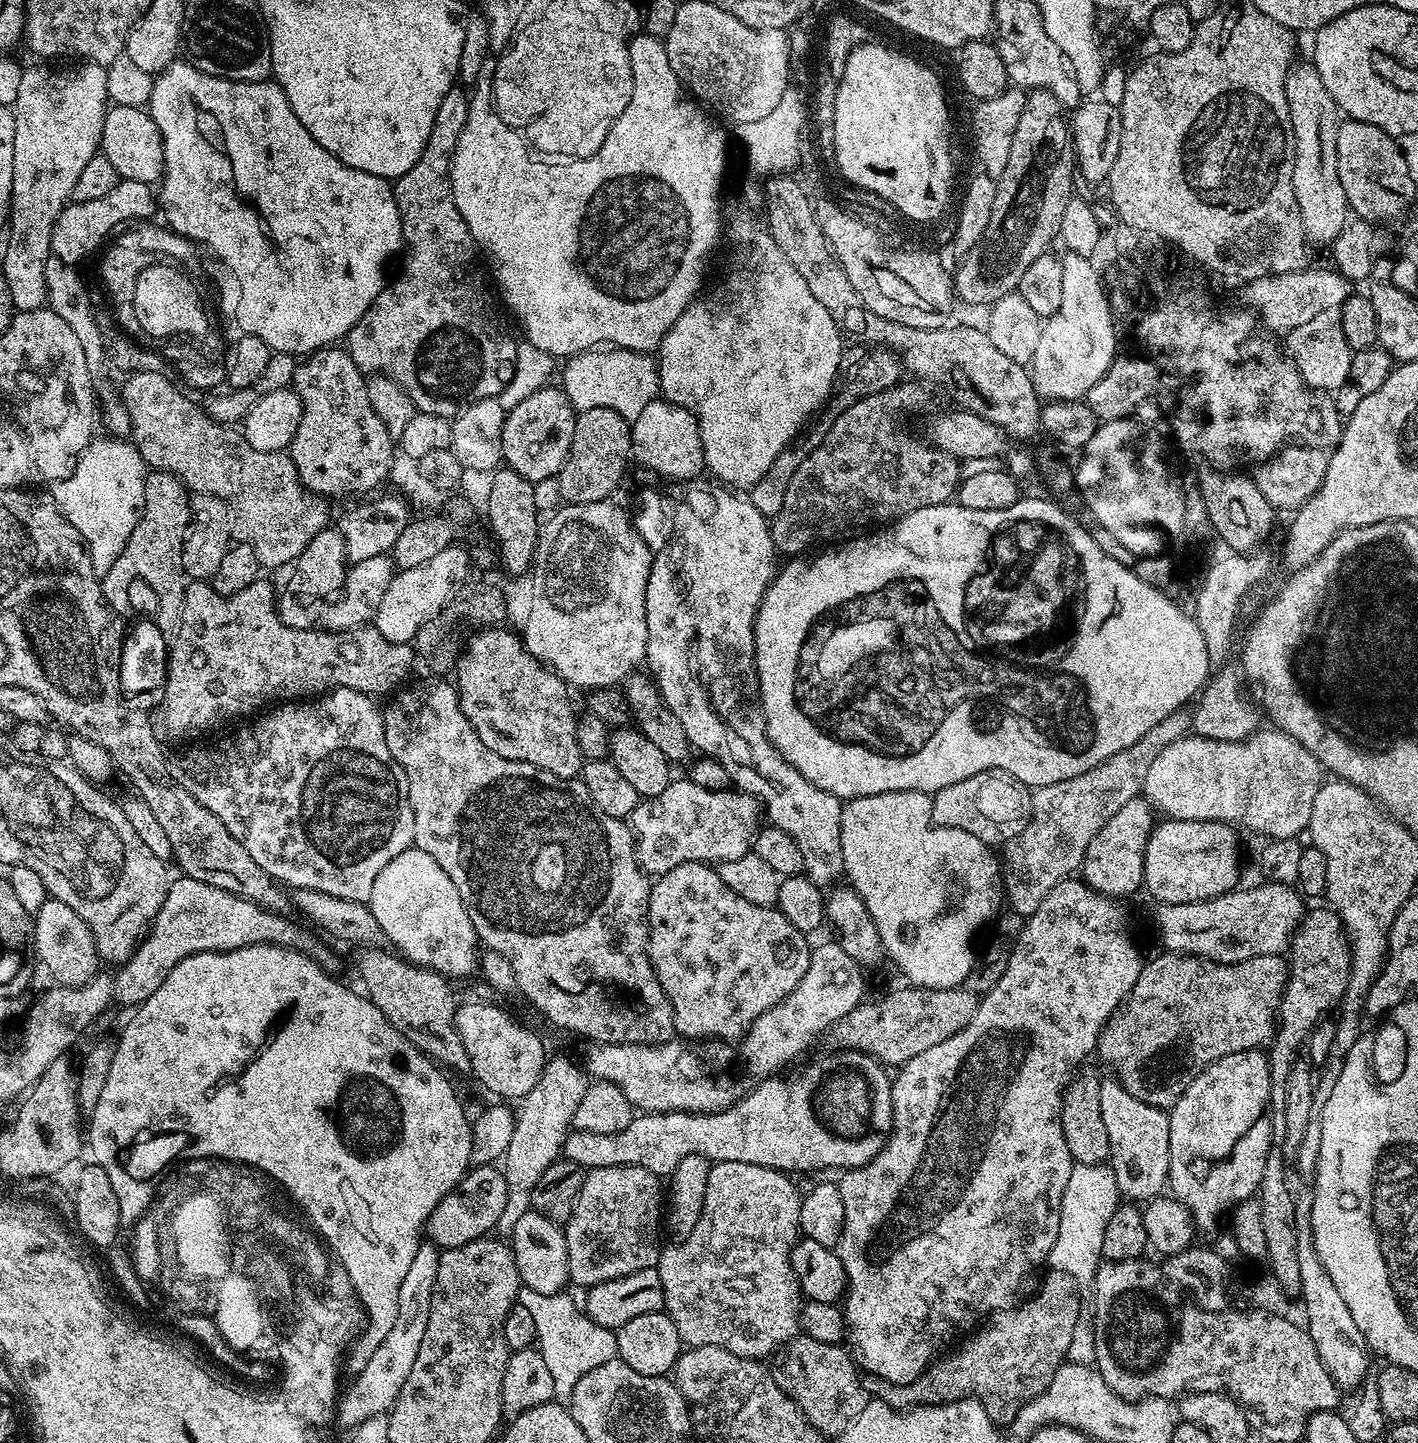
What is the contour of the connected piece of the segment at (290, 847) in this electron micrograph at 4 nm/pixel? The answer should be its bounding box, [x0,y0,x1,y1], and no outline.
[180,688,414,902]

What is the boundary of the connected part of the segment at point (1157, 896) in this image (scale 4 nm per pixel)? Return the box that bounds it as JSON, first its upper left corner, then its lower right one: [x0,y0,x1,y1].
[1143,818,1240,904]

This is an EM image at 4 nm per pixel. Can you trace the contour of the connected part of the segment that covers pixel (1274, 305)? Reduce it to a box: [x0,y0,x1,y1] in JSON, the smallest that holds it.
[1247,266,1350,334]

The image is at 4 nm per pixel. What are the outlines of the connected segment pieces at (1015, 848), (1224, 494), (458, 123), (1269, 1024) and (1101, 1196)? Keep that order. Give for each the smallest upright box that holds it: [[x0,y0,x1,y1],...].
[[1002,711,1192,916],[1196,466,1276,554],[346,86,518,418],[1095,951,1287,1110],[1046,1163,1122,1289]]

